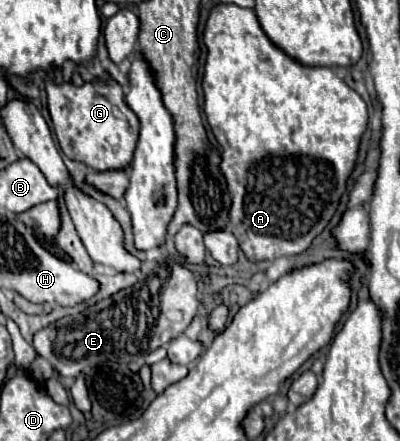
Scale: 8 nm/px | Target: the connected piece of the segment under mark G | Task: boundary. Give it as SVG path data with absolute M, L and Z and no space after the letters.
M109 74L95 82L83 82L81 86L75 86L73 82L47 82L45 88L55 136L61 150L71 160L83 162L93 170L125 168L131 162L139 136L139 120L125 104L121 86Z

